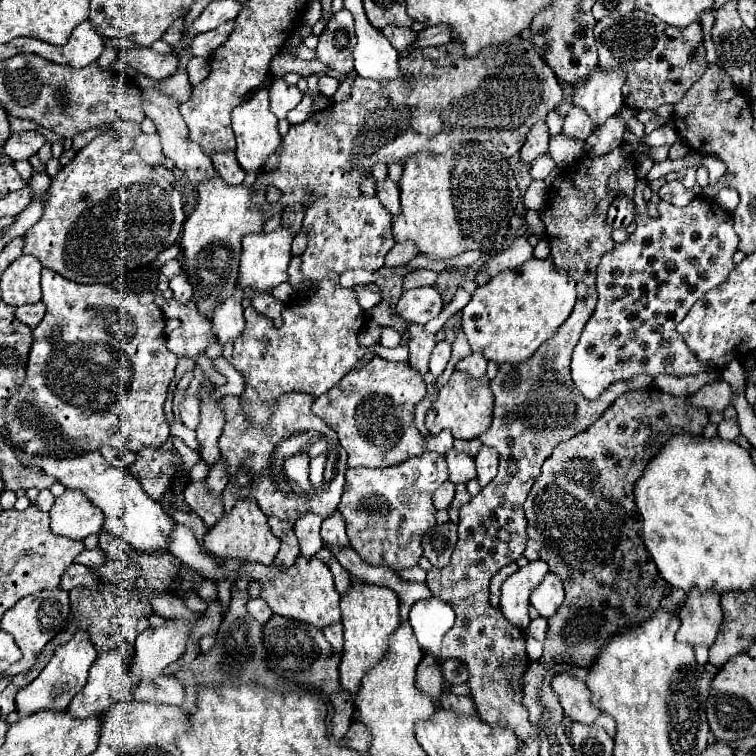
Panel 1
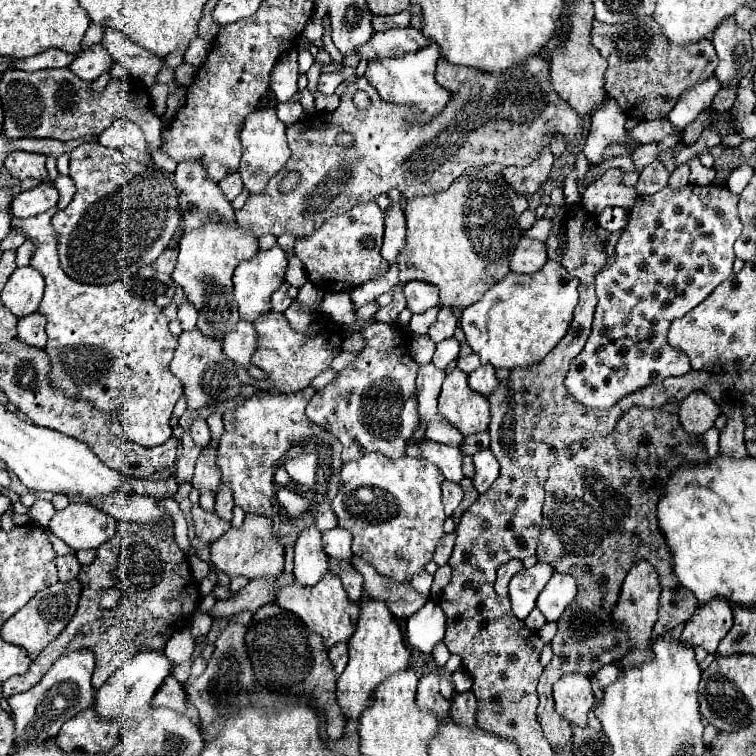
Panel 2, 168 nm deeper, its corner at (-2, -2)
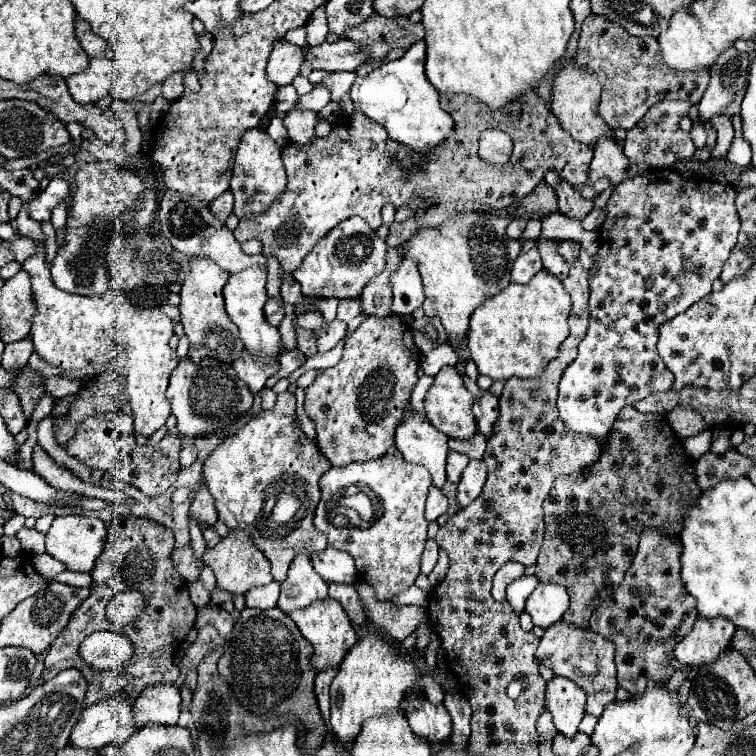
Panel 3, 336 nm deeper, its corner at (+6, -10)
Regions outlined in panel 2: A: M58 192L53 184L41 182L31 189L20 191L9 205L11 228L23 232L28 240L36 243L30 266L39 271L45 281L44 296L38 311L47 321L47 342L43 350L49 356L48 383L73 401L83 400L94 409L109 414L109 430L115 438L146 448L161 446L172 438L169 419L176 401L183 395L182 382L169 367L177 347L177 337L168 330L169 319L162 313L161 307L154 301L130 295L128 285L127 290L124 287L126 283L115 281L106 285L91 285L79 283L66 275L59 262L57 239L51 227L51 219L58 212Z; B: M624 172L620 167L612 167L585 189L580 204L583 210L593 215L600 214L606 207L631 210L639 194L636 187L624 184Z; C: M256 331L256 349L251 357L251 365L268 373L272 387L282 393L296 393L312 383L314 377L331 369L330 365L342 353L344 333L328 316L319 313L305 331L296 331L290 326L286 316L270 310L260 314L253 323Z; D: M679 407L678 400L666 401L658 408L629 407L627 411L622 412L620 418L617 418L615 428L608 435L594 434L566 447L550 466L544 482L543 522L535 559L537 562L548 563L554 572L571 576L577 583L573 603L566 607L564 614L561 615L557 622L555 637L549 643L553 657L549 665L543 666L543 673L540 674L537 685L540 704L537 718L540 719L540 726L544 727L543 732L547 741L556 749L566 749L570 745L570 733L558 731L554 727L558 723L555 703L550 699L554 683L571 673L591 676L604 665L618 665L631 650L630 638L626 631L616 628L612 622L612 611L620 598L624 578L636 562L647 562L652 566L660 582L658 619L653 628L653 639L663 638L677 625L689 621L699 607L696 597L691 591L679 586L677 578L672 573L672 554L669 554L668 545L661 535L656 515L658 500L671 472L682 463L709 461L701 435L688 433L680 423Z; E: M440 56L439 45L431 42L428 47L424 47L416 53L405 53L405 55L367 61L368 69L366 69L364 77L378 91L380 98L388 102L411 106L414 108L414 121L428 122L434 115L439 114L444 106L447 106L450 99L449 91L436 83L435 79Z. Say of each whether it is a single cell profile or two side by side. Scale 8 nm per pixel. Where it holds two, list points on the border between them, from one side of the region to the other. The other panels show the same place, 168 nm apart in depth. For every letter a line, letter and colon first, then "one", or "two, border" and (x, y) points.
A: two, border (55, 206), (51, 206), (43, 212), (27, 218), (11, 216)
B: one
C: one
D: one
E: one

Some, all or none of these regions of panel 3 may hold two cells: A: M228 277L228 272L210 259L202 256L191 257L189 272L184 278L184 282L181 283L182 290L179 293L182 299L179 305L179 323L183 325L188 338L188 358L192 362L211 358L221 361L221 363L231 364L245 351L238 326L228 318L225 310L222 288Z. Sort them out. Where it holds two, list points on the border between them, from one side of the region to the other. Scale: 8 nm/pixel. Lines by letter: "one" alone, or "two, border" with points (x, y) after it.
A: one

